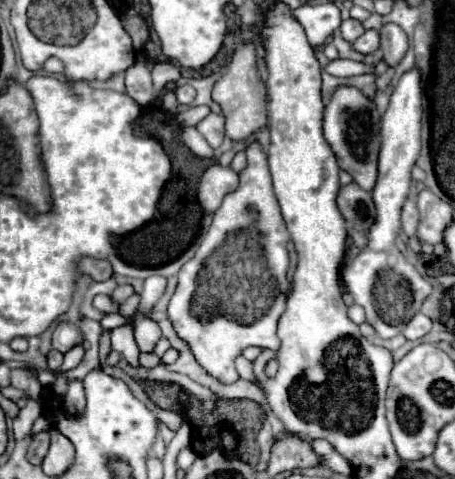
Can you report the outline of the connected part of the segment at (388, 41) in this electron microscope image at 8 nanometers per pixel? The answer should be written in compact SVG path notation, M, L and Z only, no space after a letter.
M384 24L380 30L380 46L384 50L384 60L388 66L396 66L408 50L408 38L398 24Z

